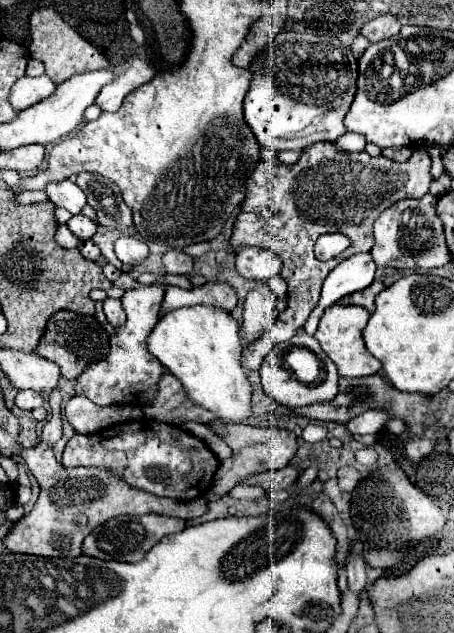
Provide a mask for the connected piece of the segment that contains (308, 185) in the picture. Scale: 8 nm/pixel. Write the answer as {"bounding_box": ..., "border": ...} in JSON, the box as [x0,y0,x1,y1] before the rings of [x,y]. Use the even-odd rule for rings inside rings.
{"bounding_box":[228,142,431,370],"border":[[[316,142],[304,148],[296,164],[282,164],[278,160],[258,164],[248,178],[246,198],[234,222],[228,252],[236,256],[246,246],[262,246],[274,252],[282,260],[280,276],[288,284],[288,308],[278,316],[268,334],[242,350],[244,370],[258,370],[274,344],[292,338],[304,326],[320,298],[324,278],[342,260],[372,250],[372,224],[388,206],[402,198],[420,198],[429,192],[431,164],[431,157],[420,150],[414,150],[408,162],[396,164],[384,156],[344,152],[332,142]],[[328,232],[348,234],[352,248],[328,262],[320,262],[314,256],[314,242]]]}

